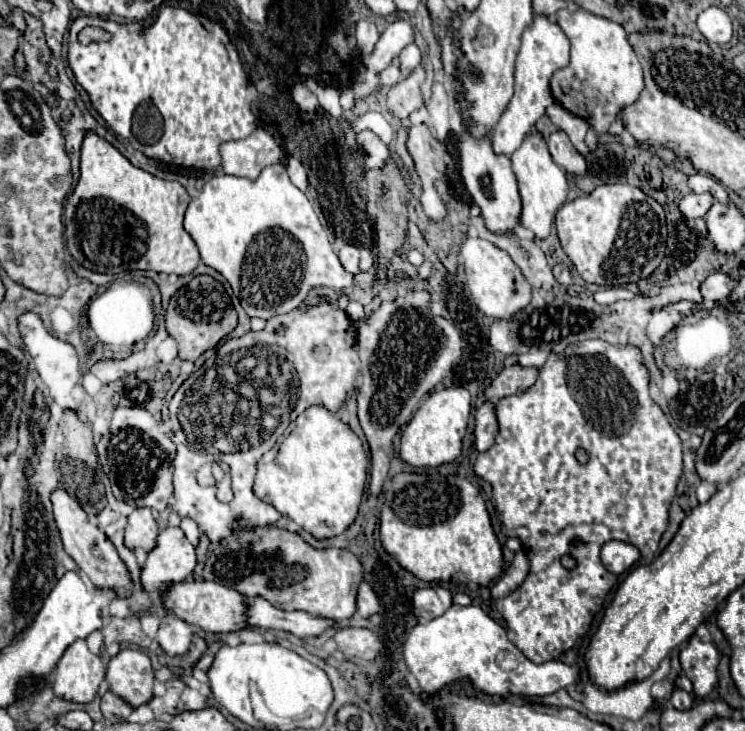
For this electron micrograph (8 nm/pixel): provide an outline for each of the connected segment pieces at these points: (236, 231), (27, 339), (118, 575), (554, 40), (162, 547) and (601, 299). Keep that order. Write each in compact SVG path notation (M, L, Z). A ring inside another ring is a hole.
M284 164L266 166L256 180L230 174L212 176L190 200L184 216L184 230L196 242L202 262L218 270L230 282L250 318L268 320L276 314L290 312L298 308L306 300L310 288L316 286L346 290L354 284L354 276L344 270L334 254L310 200L290 182Z
M26 312L20 316L18 320L20 324L20 334L24 338L24 344L26 344L26 350L30 352L34 364L36 364L36 370L40 374L40 378L46 382L46 386L50 388L50 396L54 402L58 402L58 406L62 410L74 410L78 412L80 406L78 404L66 404L66 400L70 398L72 394L72 388L78 384L82 372L80 372L80 362L78 362L78 354L74 350L74 346L70 346L68 342L64 340L58 340L56 336L48 334L48 330L44 328L42 320L38 314L34 312Z
M56 488L50 494L50 500L52 500L52 512L54 512L54 520L56 520L64 550L74 558L78 568L90 578L90 582L94 586L112 588L112 590L116 590L118 596L122 596L126 590L126 584L128 584L128 568L120 560L114 544L106 538L106 534L98 526L90 524L86 512L64 488Z
M534 14L532 24L522 34L522 46L516 60L516 92L512 100L508 102L504 114L500 116L498 124L492 130L492 144L496 154L512 156L516 148L520 148L526 134L532 130L536 120L544 116L544 110L548 104L552 104L552 92L550 92L550 78L556 70L564 68L570 60L570 40L562 32L562 28L552 22L544 14Z
M168 526L156 538L156 546L148 552L148 560L140 574L146 592L164 594L172 584L184 582L196 568L194 546L180 528Z
M623 286L607 287L594 293L595 301L602 305L610 305L620 298L632 298L632 296L636 294Z

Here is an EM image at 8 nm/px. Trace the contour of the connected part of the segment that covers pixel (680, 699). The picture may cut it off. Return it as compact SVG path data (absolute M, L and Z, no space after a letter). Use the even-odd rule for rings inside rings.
M674 690L670 702L672 702L672 706L676 710L688 710L694 704L694 698L688 692L684 692L684 690Z

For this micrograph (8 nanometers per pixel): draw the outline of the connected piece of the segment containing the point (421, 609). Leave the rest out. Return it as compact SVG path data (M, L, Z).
M442 586L421 588L414 592L414 614L418 622L442 616L452 606L452 592Z

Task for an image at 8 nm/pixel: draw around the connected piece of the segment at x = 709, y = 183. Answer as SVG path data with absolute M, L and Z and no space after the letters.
M696 172L696 174L688 176L688 186L690 186L692 192L712 192L712 196L716 200L728 200L728 194L726 194L724 186L718 180L714 180L712 176Z

